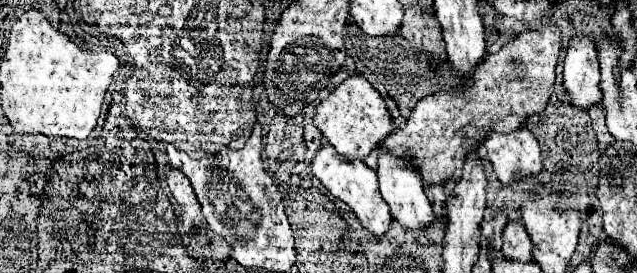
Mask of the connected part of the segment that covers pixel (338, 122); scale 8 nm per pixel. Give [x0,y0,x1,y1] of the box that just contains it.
[313,75,393,159]

